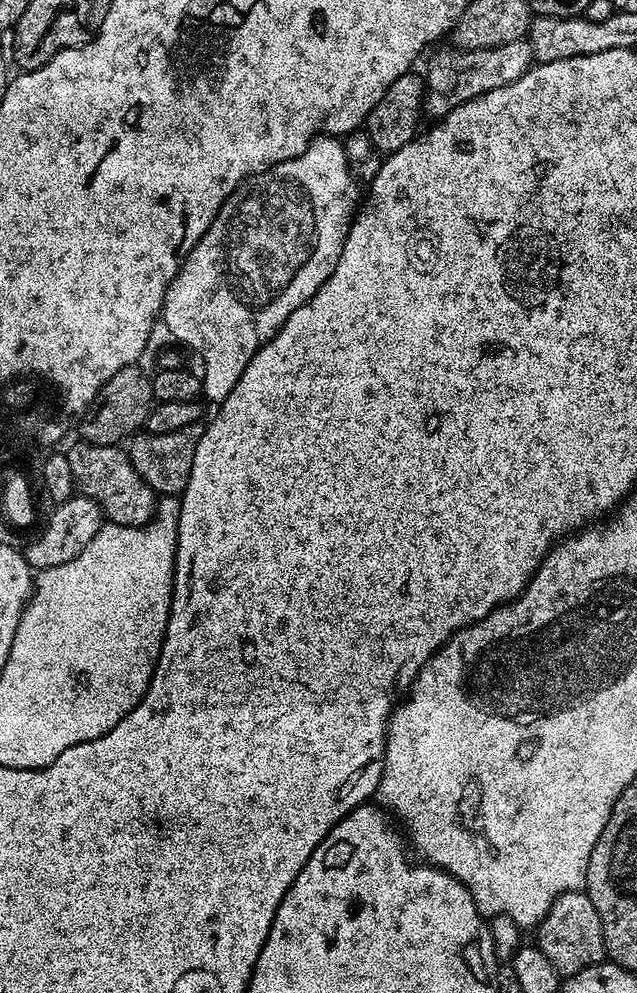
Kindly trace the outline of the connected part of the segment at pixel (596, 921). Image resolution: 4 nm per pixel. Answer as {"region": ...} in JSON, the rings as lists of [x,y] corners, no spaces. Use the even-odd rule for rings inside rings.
{"region":[[[587,891],[563,892],[550,906],[543,920],[536,925],[534,935],[535,946],[565,977],[573,976],[595,964],[605,963],[606,942],[602,934],[602,918],[598,918],[598,910],[594,910],[594,902],[590,902]]]}

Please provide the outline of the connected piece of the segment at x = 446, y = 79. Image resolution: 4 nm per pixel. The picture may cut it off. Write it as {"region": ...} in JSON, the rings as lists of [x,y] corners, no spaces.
{"region":[[[527,39],[519,40],[497,48],[466,48],[440,52],[432,60],[426,73],[426,87],[423,96],[423,111],[432,118],[442,118],[450,114],[458,106],[486,94],[490,90],[498,90],[498,86],[506,86],[533,67],[532,48]]]}

